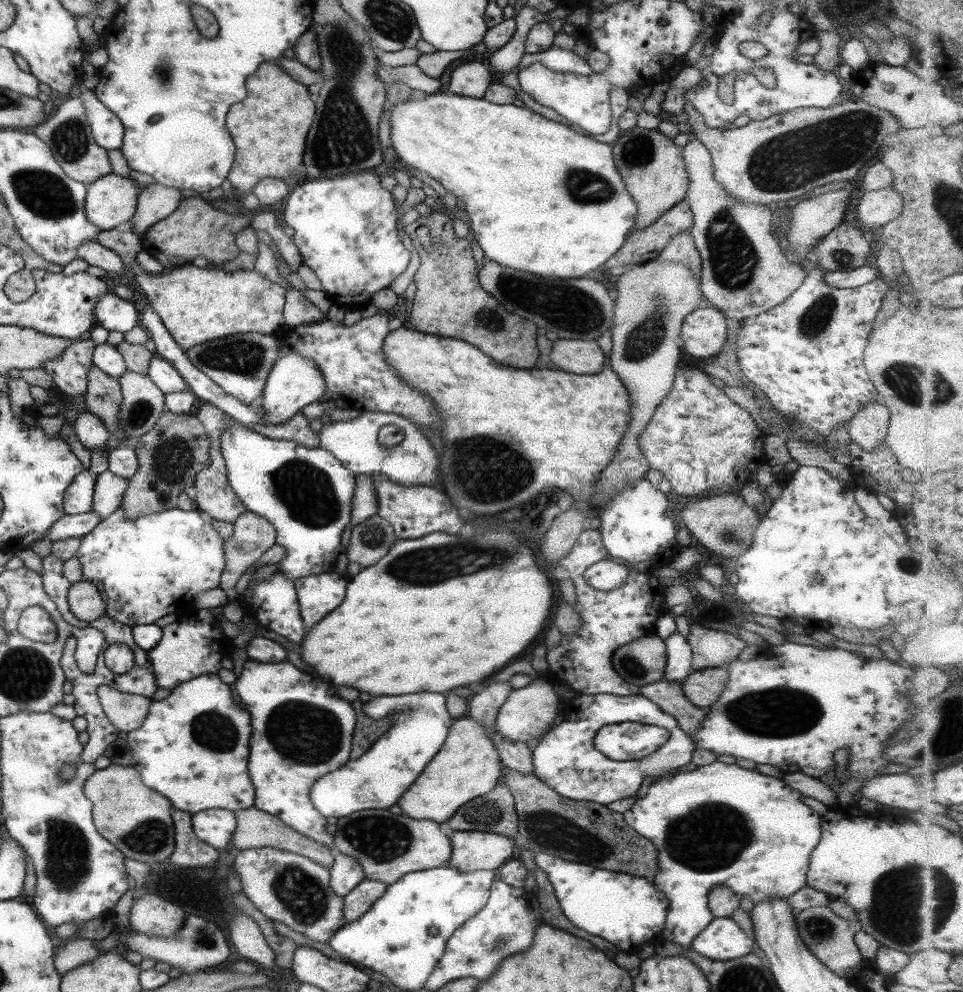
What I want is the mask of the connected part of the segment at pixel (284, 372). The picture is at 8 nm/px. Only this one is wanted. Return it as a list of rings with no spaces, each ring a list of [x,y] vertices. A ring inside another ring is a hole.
[[[299,354],[279,355],[263,386],[260,398],[263,418],[259,420],[259,423],[263,425],[283,424],[295,413],[307,407],[307,404],[318,400],[323,392],[325,392],[325,379],[311,360]]]

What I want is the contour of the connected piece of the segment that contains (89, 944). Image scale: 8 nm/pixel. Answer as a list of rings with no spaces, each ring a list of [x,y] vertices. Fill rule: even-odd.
[[[77,939],[56,947],[53,960],[53,970],[59,976],[77,968],[81,964],[92,962],[97,956],[104,954],[96,948],[92,940]]]

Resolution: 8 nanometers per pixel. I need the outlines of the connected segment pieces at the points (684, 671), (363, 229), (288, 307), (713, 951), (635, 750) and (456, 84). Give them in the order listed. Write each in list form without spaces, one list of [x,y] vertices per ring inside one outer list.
[[[677,631],[663,638],[666,652],[665,672],[662,680],[680,682],[690,672],[692,652],[686,638]]]
[[[365,173],[353,175],[345,175],[343,178],[325,178],[325,180],[311,180],[311,182],[305,182],[301,186],[297,186],[293,192],[289,192],[287,200],[285,200],[285,207],[283,208],[283,222],[289,228],[293,229],[293,235],[291,240],[297,247],[299,254],[301,255],[302,264],[307,265],[315,276],[319,279],[321,286],[327,296],[333,301],[333,303],[340,304],[345,307],[361,307],[365,303],[369,303],[371,295],[377,290],[387,288],[389,283],[393,281],[393,278],[397,278],[405,268],[407,268],[407,262],[409,262],[409,251],[403,247],[400,240],[401,231],[399,230],[399,220],[395,213],[395,206],[393,205],[393,197],[391,193],[381,187],[379,178],[375,173]]]
[[[284,289],[282,319],[289,327],[315,324],[326,320],[325,313],[319,311],[299,290]]]
[[[730,917],[712,918],[694,936],[690,947],[709,960],[733,960],[750,953],[754,940]]]
[[[625,721],[617,724],[605,725],[595,733],[593,746],[609,760],[626,761],[641,759],[659,749],[667,742],[669,733],[664,728],[635,721]]]
[[[469,61],[451,72],[447,92],[483,99],[487,87],[494,81],[492,77],[483,64]]]

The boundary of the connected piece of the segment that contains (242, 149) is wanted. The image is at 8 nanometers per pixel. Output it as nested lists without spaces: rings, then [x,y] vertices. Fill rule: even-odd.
[[[270,61],[257,67],[255,74],[245,80],[245,88],[249,94],[241,102],[241,108],[229,108],[225,128],[234,144],[233,164],[226,178],[235,190],[247,194],[261,178],[291,180],[293,170],[303,158],[305,134],[313,122],[313,102],[305,86],[291,82],[287,72]]]

